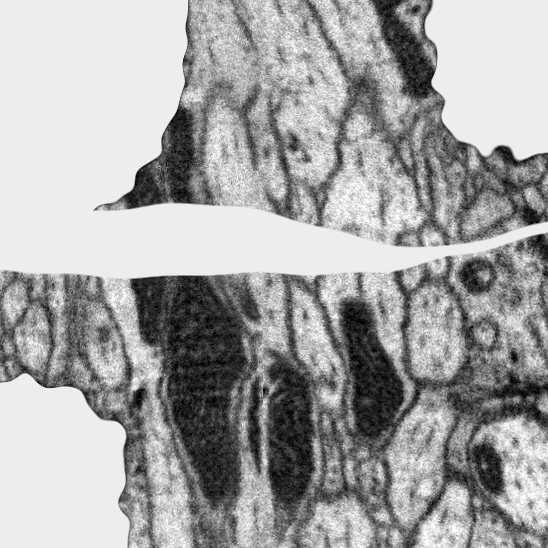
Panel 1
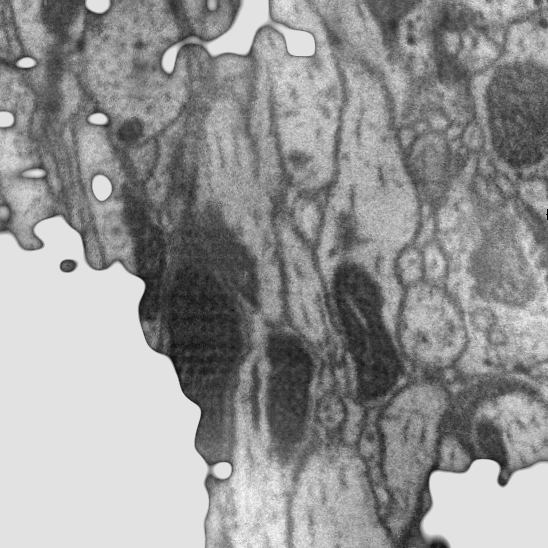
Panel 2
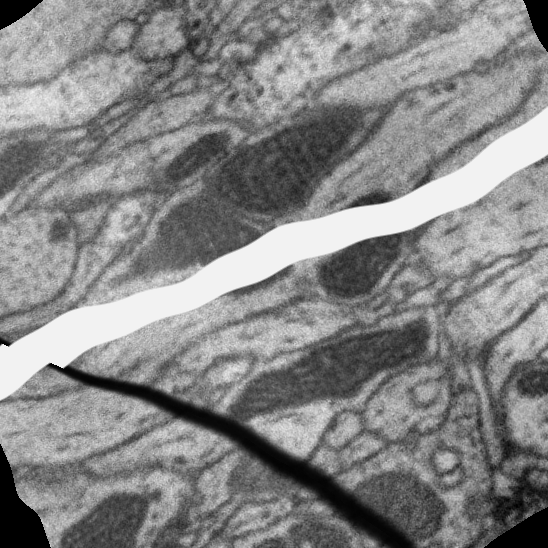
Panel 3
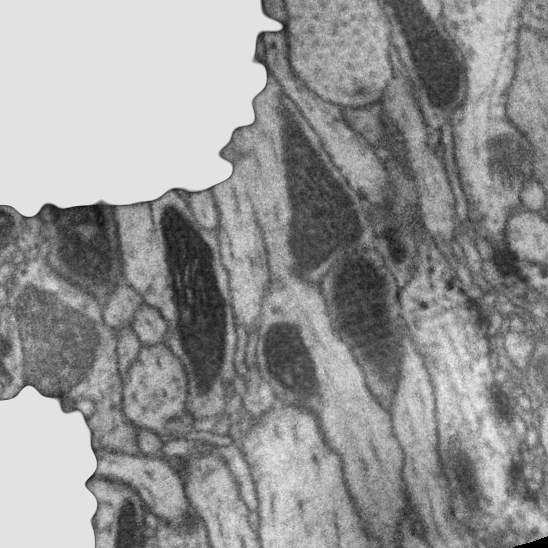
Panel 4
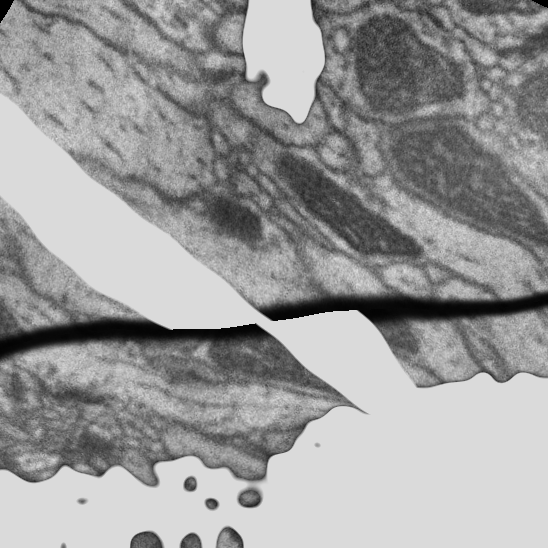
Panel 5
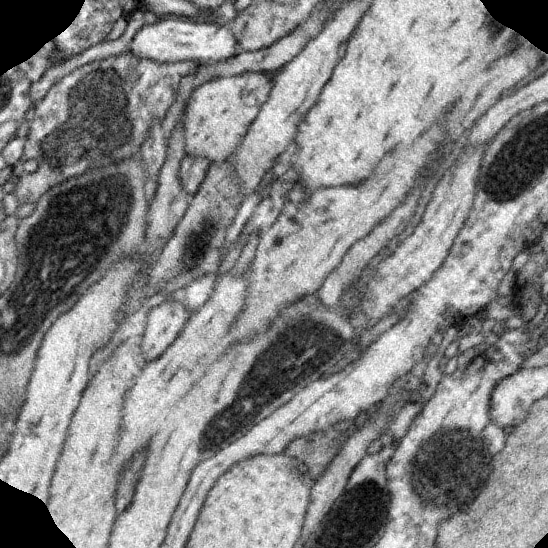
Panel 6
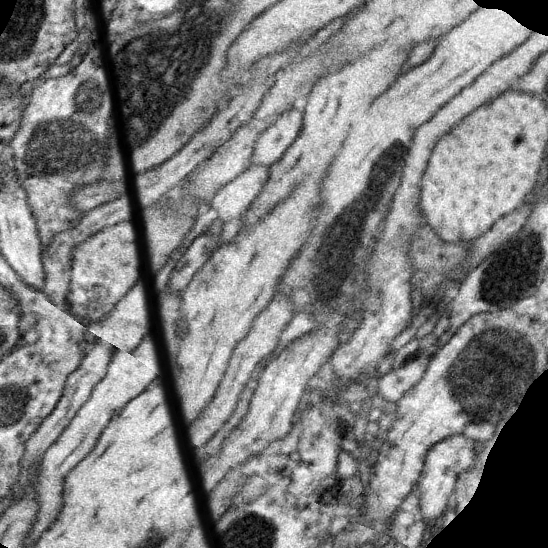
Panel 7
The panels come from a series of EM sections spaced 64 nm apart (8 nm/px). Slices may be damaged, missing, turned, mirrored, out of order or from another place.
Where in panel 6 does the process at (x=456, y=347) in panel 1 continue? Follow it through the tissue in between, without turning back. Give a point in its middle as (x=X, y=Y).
(x=217, y=117)

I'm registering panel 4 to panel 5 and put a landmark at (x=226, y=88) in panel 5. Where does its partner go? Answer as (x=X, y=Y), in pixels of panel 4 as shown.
(x=196, y=447)

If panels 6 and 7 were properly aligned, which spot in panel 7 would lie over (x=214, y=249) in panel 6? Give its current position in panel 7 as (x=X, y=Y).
(x=196, y=222)

